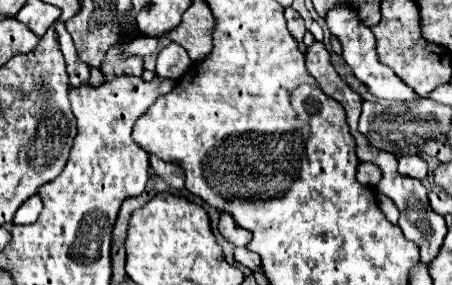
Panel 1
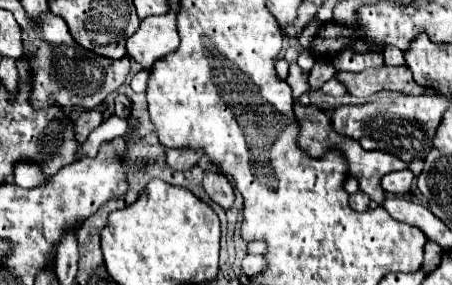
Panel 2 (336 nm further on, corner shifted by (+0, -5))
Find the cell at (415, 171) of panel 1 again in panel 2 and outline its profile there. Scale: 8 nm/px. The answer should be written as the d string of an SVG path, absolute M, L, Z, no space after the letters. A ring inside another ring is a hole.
M409 169L393 171L381 179L381 187L385 189L387 195L405 195L411 191L411 181L413 181L413 173Z

